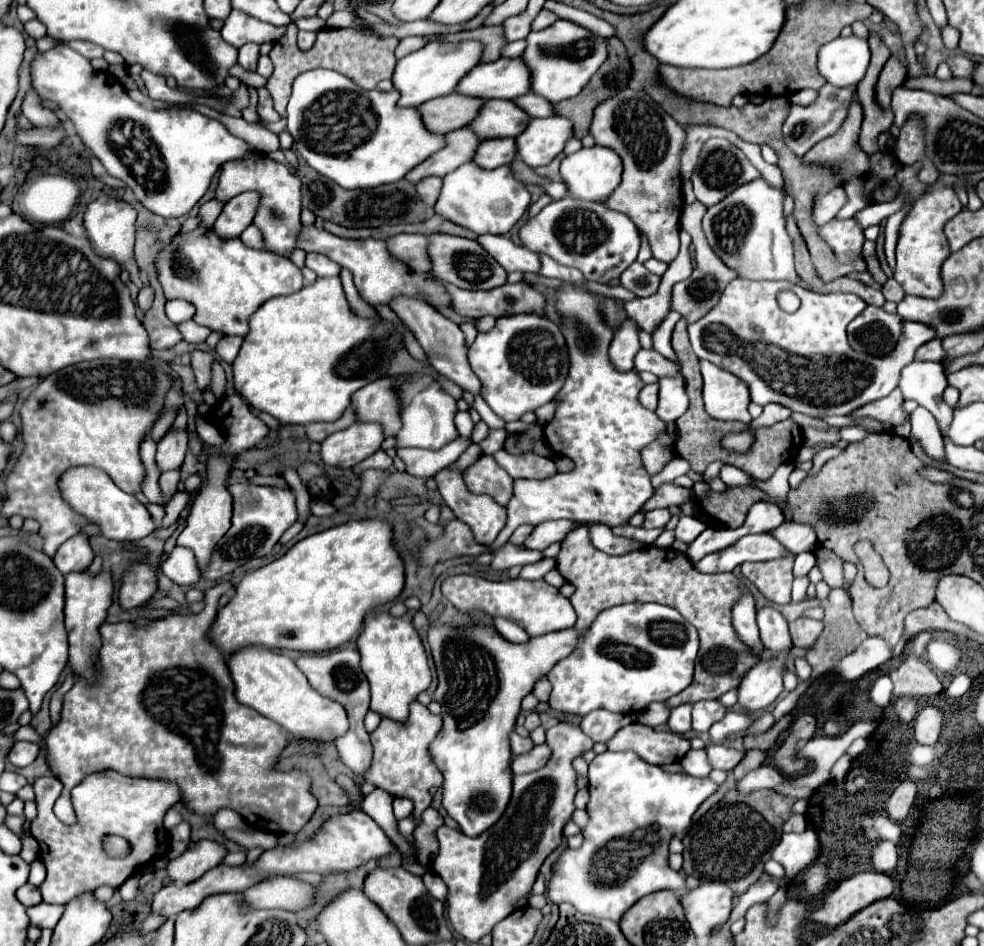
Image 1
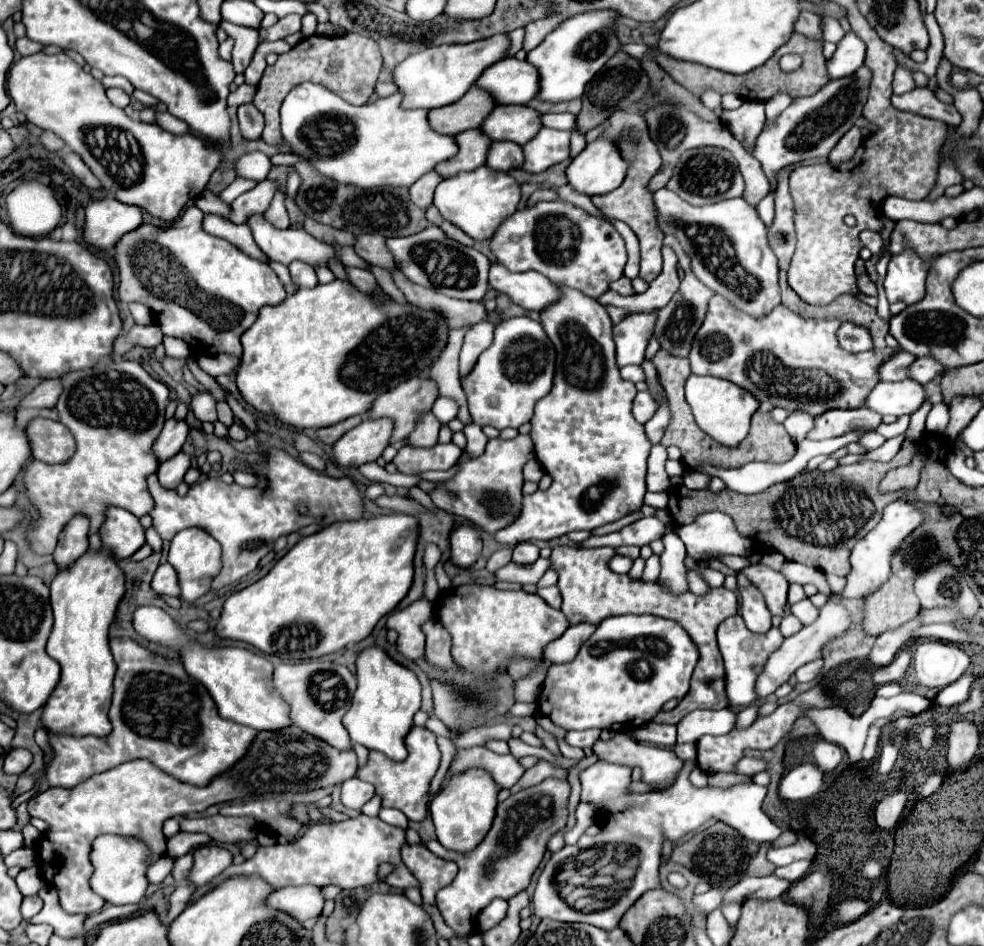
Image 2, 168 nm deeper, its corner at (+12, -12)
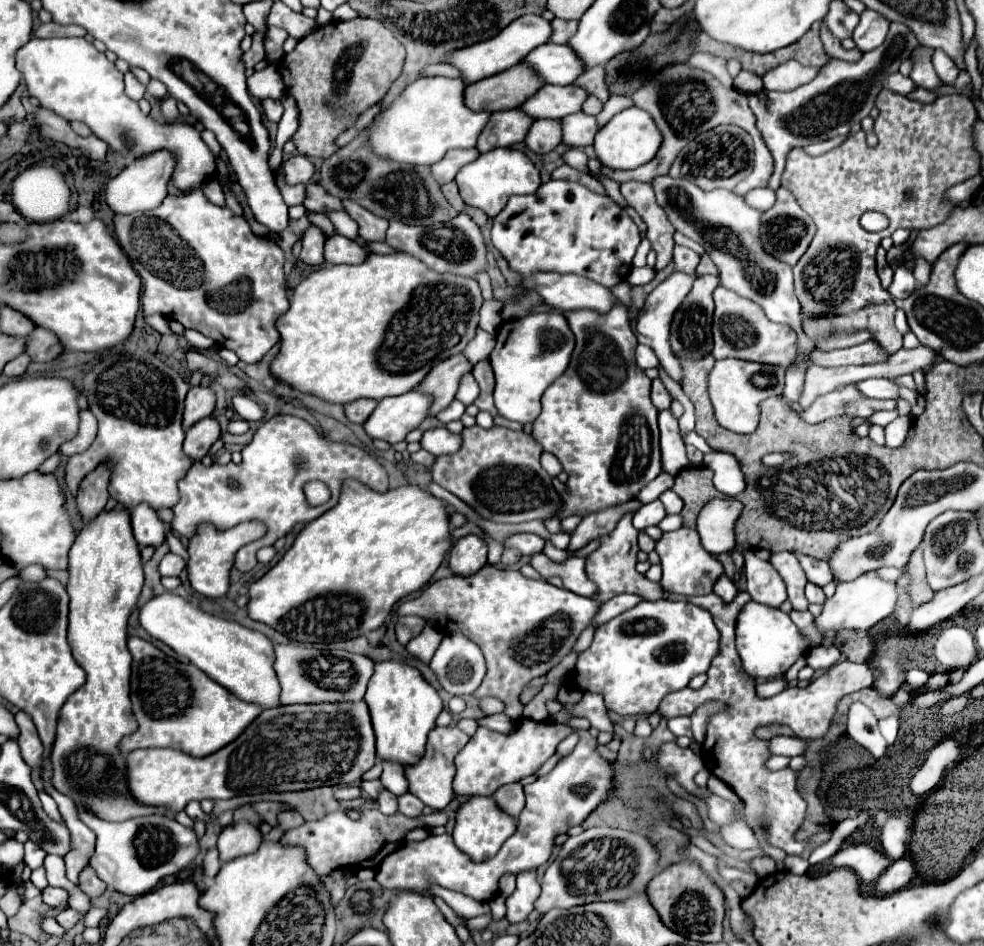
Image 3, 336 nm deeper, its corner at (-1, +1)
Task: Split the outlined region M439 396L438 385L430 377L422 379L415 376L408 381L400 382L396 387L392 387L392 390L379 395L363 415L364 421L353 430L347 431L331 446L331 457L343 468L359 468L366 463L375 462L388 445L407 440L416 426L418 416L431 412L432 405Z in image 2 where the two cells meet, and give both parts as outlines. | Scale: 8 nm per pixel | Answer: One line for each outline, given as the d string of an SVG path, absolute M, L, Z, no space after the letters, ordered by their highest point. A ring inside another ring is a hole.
M419 376L412 377L408 381L400 382L392 390L379 395L373 403L371 403L369 410L363 415L367 419L382 419L389 418L393 422L393 430L390 435L390 444L399 443L399 441L407 440L407 437L416 426L416 419L418 416L426 412L431 412L432 405L440 396L438 385L433 379L419 378Z
M389 418L361 421L331 446L331 457L341 467L361 467L375 462L390 445L393 422Z

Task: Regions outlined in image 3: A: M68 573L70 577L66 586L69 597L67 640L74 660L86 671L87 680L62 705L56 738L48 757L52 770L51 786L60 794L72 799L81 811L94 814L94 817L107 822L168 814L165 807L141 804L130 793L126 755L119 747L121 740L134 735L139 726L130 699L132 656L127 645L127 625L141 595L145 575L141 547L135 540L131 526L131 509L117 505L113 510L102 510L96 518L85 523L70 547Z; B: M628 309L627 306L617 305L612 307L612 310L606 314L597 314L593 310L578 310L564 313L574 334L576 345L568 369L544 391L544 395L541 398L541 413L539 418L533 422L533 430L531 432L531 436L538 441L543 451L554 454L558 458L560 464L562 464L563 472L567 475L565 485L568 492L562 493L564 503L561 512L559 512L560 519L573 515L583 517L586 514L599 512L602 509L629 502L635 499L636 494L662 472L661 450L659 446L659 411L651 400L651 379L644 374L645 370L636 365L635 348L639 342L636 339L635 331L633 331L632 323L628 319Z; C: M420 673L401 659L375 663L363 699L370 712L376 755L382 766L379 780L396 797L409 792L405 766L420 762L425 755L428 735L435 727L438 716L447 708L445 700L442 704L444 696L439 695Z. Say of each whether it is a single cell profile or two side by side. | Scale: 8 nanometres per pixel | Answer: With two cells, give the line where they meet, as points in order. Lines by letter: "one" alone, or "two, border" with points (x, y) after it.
A: one
B: one
C: two, border (379, 762), (381, 760), (393, 761), (404, 766)

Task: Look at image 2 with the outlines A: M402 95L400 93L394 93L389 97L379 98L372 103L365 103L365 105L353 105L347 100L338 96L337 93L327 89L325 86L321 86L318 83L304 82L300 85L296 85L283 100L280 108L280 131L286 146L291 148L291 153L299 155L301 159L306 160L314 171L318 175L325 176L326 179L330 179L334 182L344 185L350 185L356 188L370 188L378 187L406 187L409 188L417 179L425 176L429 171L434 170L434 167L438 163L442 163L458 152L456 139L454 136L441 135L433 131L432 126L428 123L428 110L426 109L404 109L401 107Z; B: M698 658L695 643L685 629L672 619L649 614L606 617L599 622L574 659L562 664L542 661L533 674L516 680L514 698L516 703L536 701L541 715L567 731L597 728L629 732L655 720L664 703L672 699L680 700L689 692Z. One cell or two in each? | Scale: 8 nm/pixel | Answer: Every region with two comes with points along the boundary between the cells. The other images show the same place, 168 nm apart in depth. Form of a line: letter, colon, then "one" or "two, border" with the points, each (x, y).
A: one
B: two, border (550, 664), (540, 686), (537, 701)

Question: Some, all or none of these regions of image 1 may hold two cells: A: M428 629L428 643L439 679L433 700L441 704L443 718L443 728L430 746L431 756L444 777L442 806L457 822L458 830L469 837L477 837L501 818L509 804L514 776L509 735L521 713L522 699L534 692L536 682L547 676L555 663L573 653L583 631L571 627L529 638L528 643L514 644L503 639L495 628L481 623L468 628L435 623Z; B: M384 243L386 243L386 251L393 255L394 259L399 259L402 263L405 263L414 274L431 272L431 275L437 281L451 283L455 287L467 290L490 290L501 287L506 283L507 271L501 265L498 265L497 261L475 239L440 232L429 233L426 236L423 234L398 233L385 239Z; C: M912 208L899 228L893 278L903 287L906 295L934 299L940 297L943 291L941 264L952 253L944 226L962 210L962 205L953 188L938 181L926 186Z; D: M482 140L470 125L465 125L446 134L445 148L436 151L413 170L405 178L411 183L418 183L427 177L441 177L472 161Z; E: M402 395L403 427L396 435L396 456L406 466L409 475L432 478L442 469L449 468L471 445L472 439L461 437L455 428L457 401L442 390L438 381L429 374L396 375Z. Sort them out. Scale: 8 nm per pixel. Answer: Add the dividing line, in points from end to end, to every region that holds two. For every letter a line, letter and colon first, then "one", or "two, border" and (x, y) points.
A: one
B: two, border (426, 236), (425, 252), (428, 255), (430, 271)
C: one
D: one
E: two, border (459, 435), (438, 449), (405, 446), (396, 448)

